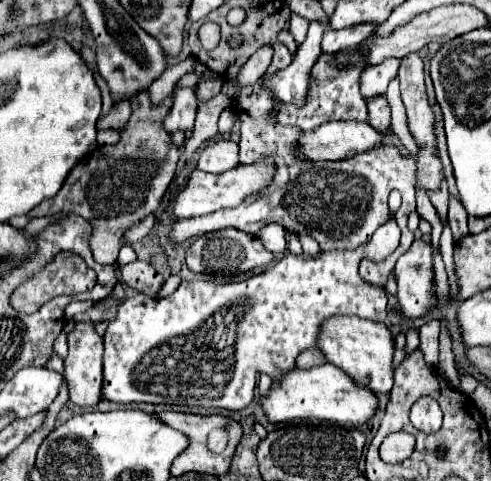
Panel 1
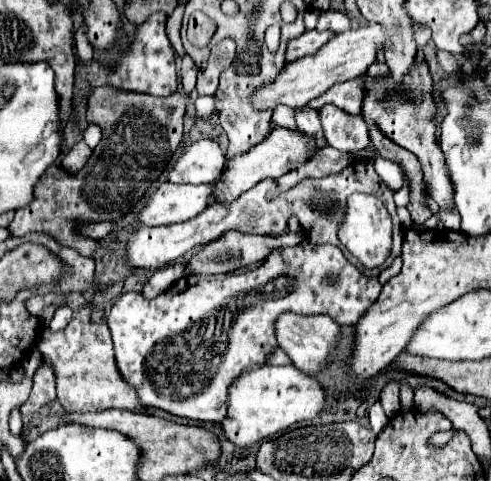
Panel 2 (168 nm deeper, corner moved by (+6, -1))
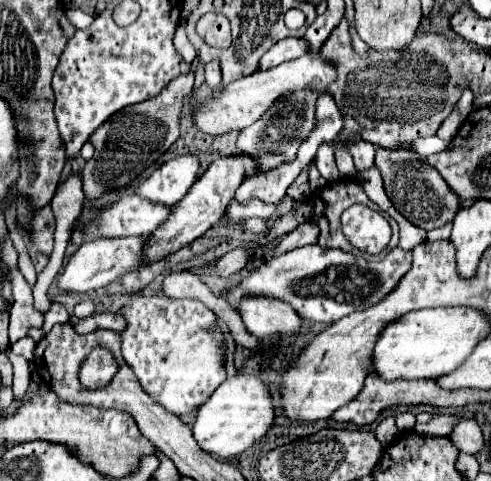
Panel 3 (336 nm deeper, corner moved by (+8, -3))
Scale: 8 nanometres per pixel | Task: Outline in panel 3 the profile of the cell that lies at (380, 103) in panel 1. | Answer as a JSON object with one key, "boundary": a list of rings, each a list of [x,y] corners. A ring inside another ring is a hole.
{"boundary":[[[376,149],[376,167],[382,173],[386,195],[390,197],[392,205],[416,227],[422,227],[426,231],[444,227],[446,223],[452,223],[456,213],[462,209],[458,195],[450,189],[450,185],[440,177],[440,173],[422,163],[416,161],[414,153],[408,151],[392,151],[392,149]]]}

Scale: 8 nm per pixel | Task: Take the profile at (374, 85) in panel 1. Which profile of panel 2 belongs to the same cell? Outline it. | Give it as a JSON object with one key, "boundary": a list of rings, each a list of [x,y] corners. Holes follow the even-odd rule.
{"boundary":[[[356,77],[354,81],[344,81],[342,85],[334,85],[322,97],[310,101],[308,105],[318,109],[324,103],[334,103],[340,109],[346,109],[346,113],[360,113],[362,111],[362,101],[364,101],[366,93],[368,93],[366,81],[362,77]]]}

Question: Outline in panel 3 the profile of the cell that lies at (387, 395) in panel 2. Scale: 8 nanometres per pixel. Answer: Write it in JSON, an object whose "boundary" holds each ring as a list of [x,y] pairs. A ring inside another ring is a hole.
{"boundary":[[[386,417],[384,421],[380,421],[380,425],[376,427],[376,437],[378,437],[378,441],[384,445],[384,447],[388,447],[390,443],[394,443],[394,439],[400,435],[400,431],[398,431],[398,427],[394,425],[394,417]]]}

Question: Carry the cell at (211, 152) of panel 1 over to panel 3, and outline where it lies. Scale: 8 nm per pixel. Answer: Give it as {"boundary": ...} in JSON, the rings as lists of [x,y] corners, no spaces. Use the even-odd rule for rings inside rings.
{"boundary":[[[178,155],[158,167],[140,187],[134,189],[136,195],[172,207],[182,199],[198,177],[198,159],[194,155]]]}

